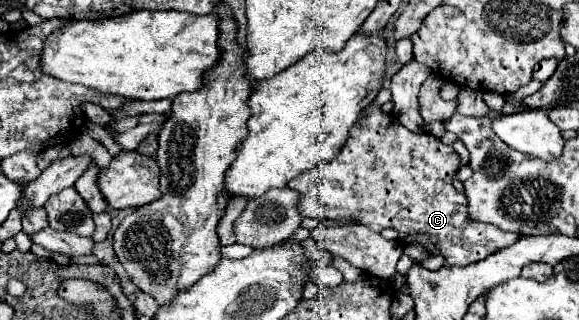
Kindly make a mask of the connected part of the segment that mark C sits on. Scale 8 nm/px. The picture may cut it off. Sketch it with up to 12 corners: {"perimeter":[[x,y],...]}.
{"perimeter":[[369,106],[289,188],[467,266],[521,234],[467,220],[461,158]]}

